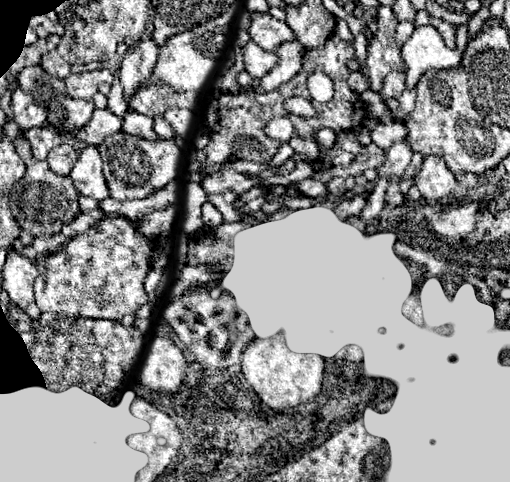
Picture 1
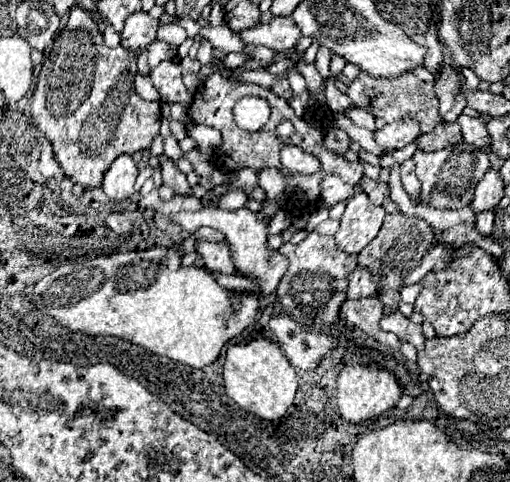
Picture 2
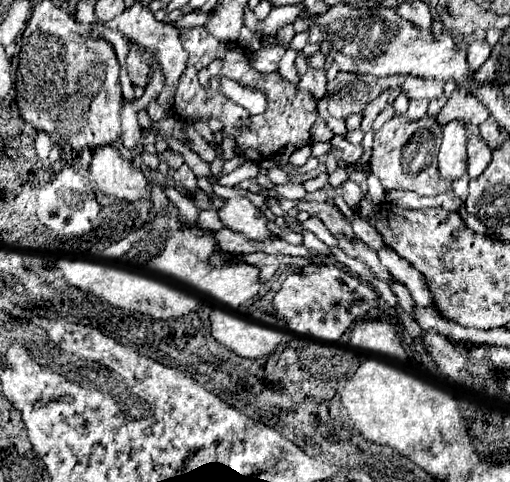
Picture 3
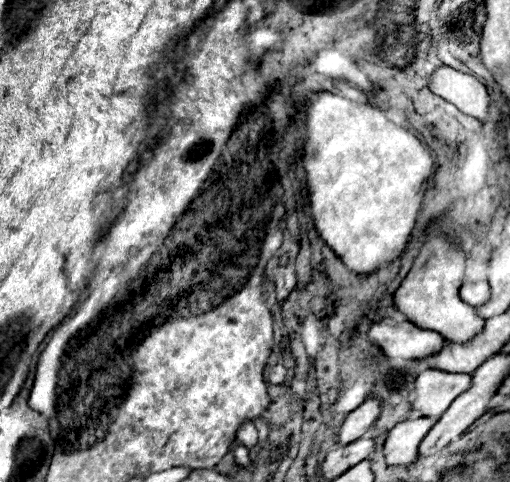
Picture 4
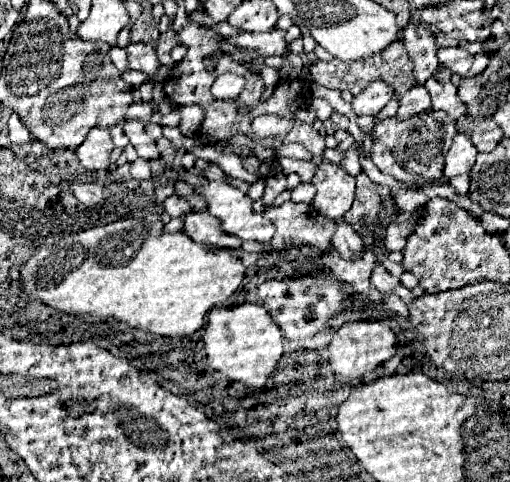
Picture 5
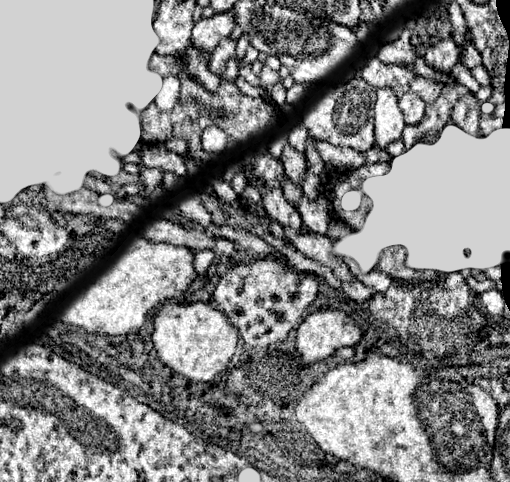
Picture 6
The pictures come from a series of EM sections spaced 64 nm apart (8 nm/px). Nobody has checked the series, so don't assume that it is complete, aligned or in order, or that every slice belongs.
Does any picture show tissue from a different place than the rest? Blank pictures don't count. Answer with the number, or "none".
4

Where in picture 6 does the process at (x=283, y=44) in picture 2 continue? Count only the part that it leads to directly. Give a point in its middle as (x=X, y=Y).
(x=206, y=35)

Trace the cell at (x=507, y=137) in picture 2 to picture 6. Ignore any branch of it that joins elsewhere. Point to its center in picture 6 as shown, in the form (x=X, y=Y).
(x=433, y=23)

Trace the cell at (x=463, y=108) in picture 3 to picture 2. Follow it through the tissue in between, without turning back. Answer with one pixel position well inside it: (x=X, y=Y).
(x=475, y=133)

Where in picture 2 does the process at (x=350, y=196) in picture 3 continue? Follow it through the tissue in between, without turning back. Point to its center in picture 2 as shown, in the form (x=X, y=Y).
(x=398, y=248)

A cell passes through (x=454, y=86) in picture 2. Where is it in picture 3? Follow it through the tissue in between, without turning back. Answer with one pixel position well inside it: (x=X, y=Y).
(x=419, y=12)

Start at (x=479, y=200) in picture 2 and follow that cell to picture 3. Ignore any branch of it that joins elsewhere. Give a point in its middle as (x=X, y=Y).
(x=452, y=159)

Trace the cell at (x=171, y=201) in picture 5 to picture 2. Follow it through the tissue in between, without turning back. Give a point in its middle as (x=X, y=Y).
(x=206, y=235)

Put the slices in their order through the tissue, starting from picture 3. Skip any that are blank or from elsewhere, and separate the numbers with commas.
3, 6, 1, 5, 2

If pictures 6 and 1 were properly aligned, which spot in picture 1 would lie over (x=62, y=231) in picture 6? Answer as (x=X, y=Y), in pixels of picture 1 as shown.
(x=438, y=216)

